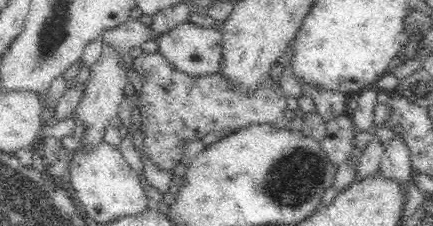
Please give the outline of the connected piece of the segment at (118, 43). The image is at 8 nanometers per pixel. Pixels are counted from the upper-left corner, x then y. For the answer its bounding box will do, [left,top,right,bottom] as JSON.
[101,17,165,55]

